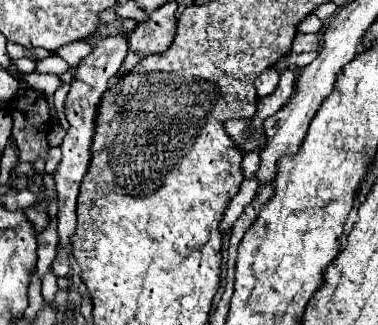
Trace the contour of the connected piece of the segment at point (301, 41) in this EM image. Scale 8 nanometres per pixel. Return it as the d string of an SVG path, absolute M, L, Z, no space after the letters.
M297 33L291 50L300 54L300 52L312 52L318 48L320 48L320 34Z

